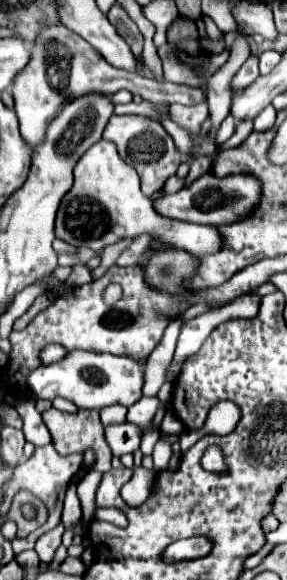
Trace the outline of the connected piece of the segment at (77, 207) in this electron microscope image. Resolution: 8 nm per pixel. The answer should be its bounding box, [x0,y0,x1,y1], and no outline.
[56,140,220,254]

